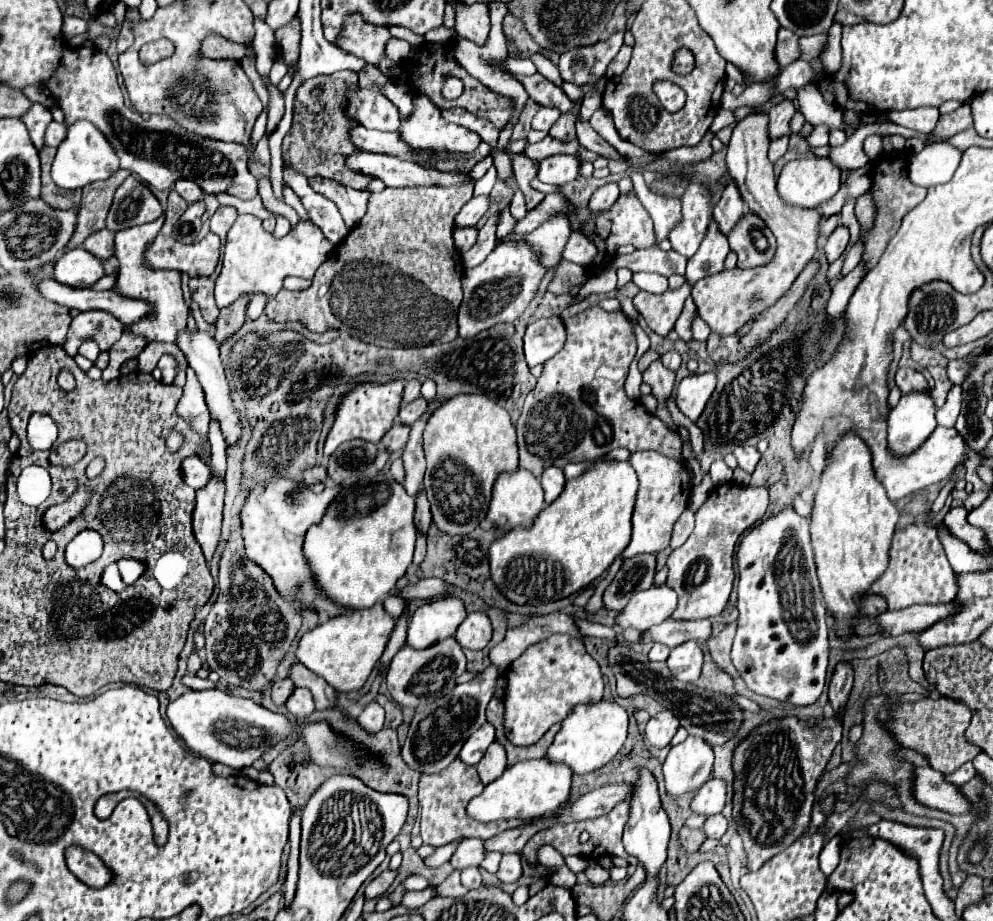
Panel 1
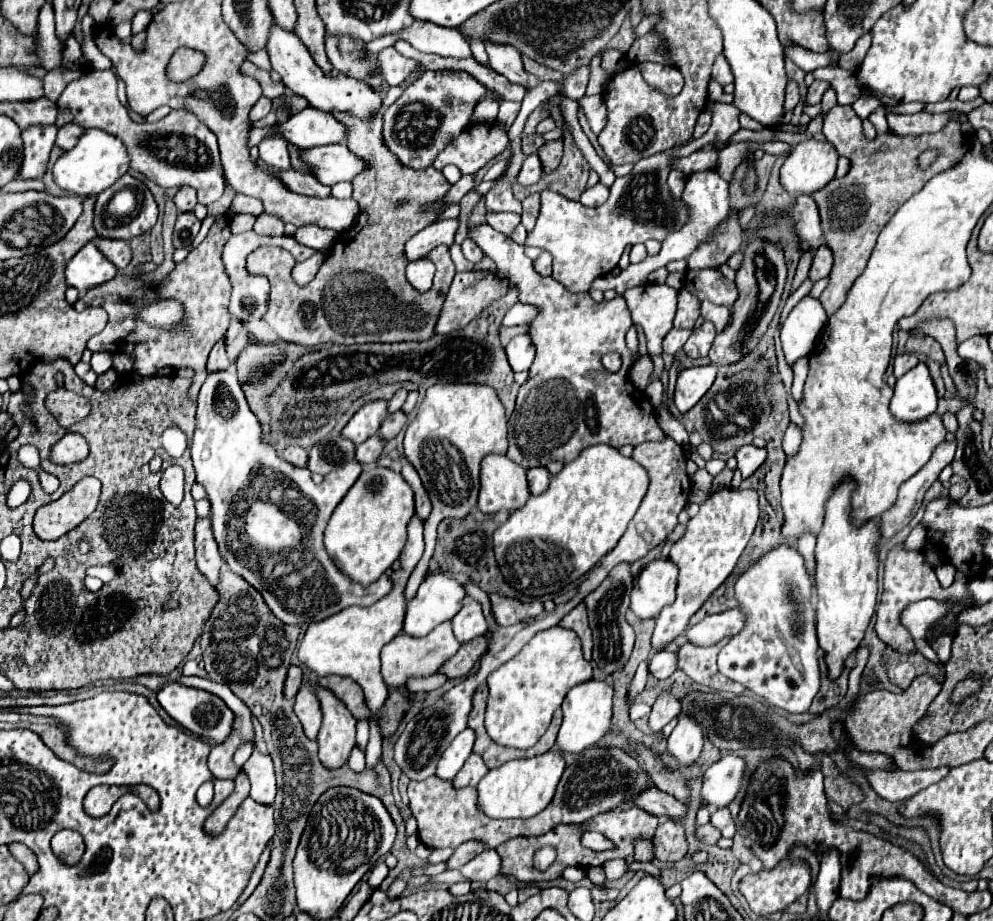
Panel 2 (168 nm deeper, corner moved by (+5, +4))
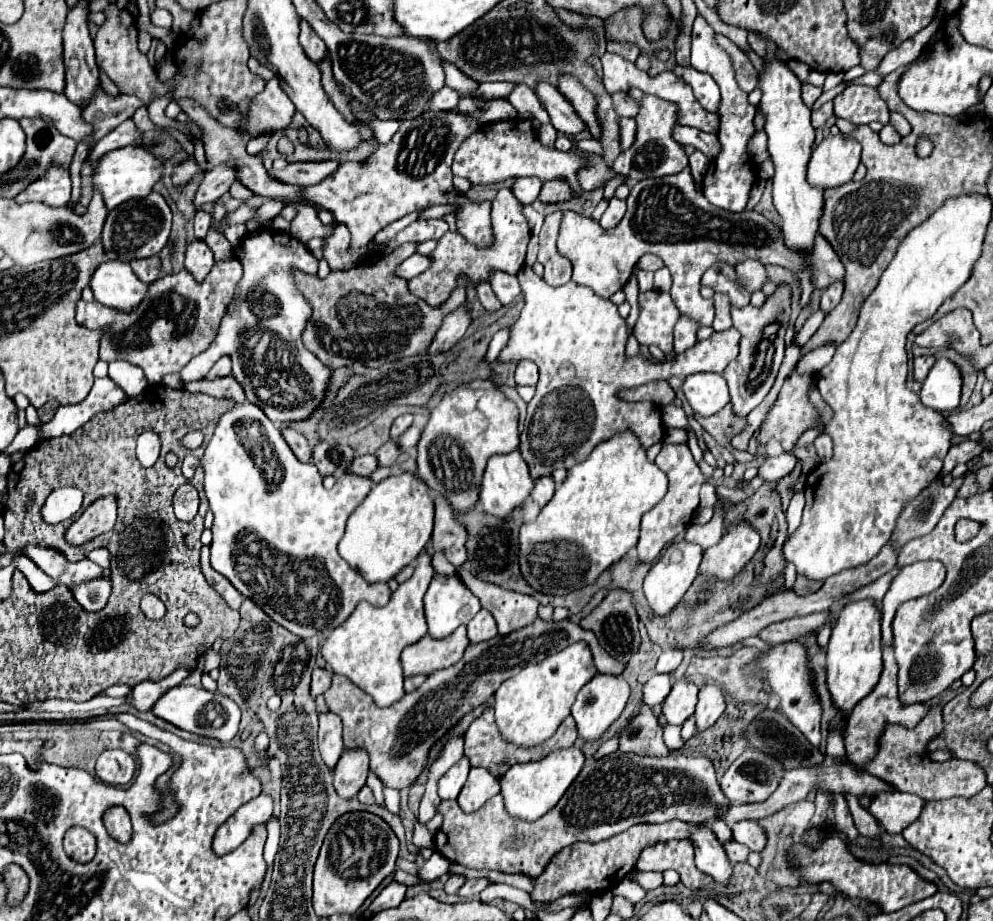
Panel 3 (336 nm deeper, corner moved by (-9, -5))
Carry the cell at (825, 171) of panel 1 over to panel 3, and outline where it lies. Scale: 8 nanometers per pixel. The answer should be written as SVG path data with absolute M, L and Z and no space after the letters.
M843 133L825 137L813 151L807 181L819 187L839 187L853 179L861 161L861 145Z

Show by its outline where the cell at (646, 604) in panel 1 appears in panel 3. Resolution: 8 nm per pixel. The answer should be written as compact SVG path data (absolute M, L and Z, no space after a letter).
M681 539L681 541L673 541L663 551L663 555L653 563L653 567L649 569L649 573L645 577L643 591L645 591L645 597L647 597L647 601L655 613L659 613L659 615L669 613L679 603L679 599L685 595L685 591L689 589L689 585L697 577L701 557L703 557L703 549L699 545Z

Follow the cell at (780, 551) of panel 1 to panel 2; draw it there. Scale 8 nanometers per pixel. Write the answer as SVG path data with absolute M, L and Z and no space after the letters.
M789 544L775 546L735 582L737 608L745 616L743 630L719 652L719 670L727 678L763 696L769 704L793 714L807 712L821 688L811 594L813 582L803 554Z

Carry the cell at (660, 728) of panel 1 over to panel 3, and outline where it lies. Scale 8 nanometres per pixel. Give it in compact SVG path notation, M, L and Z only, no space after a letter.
M687 679L673 681L671 693L661 703L663 715L665 715L669 725L683 725L683 721L693 715L695 701L697 701L697 691L699 691L697 685L693 685Z

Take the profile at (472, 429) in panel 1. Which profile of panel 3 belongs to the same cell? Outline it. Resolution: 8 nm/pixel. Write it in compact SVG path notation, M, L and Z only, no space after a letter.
M475 379L445 393L439 405L431 411L425 433L419 439L419 477L447 497L455 511L467 511L479 501L479 481L487 457L497 453L511 453L519 447L517 429L519 411L499 387L489 379Z

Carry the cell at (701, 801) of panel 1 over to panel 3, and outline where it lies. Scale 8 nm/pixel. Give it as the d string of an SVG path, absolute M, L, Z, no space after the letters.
M747 749L725 771L721 789L735 803L759 803L777 789L783 773L783 765L773 755Z

